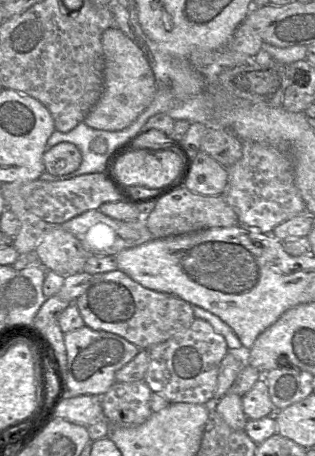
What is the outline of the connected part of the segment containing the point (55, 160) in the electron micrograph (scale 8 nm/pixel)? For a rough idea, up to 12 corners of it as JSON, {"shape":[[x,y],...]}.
{"shape":[[60,142],[43,154],[45,171],[54,176],[76,171],[80,150]]}

